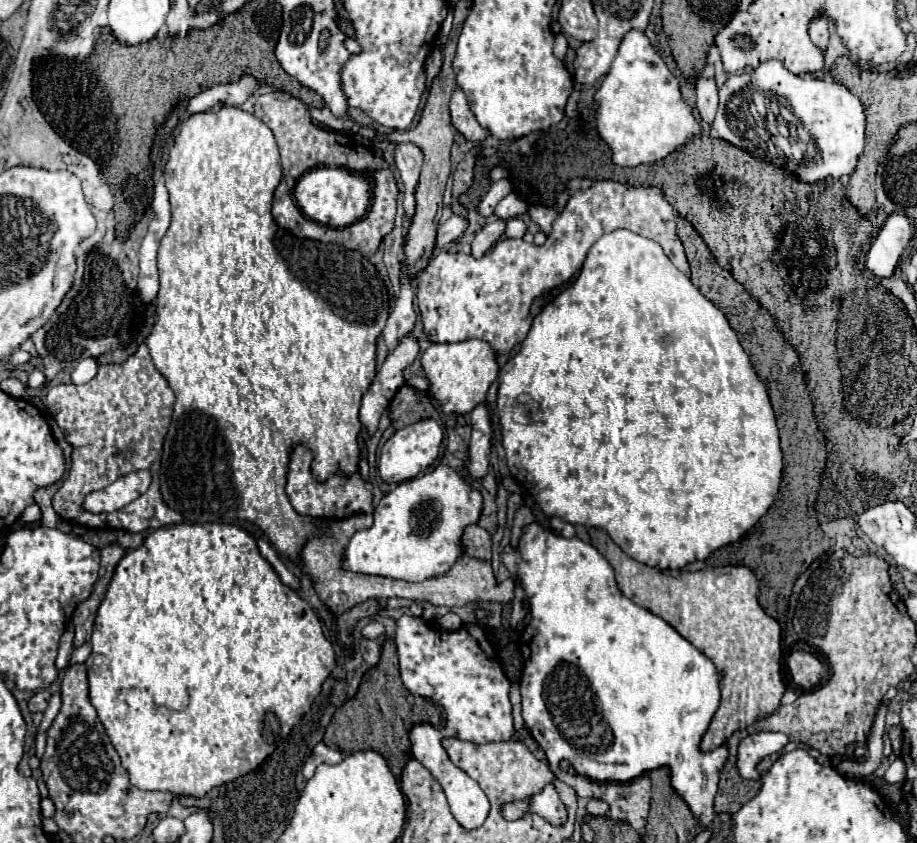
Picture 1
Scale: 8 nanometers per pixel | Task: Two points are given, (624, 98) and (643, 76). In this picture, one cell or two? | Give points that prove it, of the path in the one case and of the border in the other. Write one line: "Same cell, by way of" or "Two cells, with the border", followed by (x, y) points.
Same cell, by way of (631, 84)

